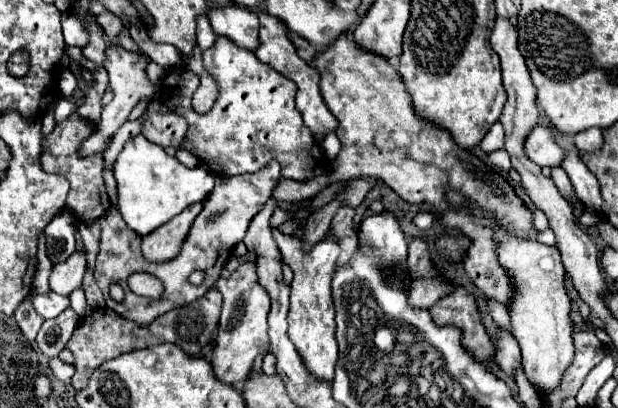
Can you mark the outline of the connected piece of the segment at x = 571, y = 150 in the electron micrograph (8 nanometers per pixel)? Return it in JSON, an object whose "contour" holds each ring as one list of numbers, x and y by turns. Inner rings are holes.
{"contour":[[541,114,541,124,547,126,553,132,555,142,565,150,565,158,561,162,561,168,567,172,567,176,571,178,573,190,577,194,577,198,585,204,585,208,593,214,597,214,597,210,601,210,601,192,597,186,597,178,593,178,593,174,587,170,587,166,581,162,579,150,575,148,575,142,571,136,561,134,547,118,545,114]]}

